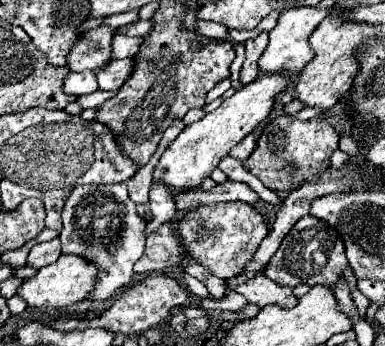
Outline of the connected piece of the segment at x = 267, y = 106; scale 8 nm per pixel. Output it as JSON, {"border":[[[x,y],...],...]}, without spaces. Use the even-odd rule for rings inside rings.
{"border":[[[258,75],[256,81],[224,99],[218,109],[206,113],[200,121],[186,125],[160,155],[160,161],[152,171],[152,183],[164,183],[174,191],[190,191],[200,187],[200,183],[218,167],[220,159],[226,157],[232,147],[236,147],[248,133],[254,131],[260,121],[268,117],[274,97],[284,91],[288,83],[290,77],[286,75]]]}

